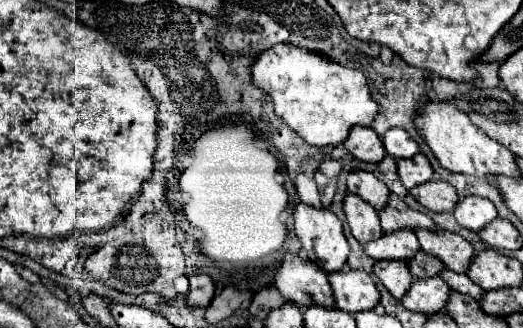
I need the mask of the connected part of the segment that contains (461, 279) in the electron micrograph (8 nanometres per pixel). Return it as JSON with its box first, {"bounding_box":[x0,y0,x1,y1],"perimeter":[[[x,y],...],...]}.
{"bounding_box":[440,270,484,302],"perimeter":[[[446,270],[444,274],[440,274],[440,278],[444,278],[452,290],[456,290],[456,292],[460,292],[460,294],[468,294],[468,296],[472,296],[474,300],[482,302],[484,290],[480,290],[480,286],[476,286],[466,274],[456,274],[456,272],[452,272],[452,270]]]}

